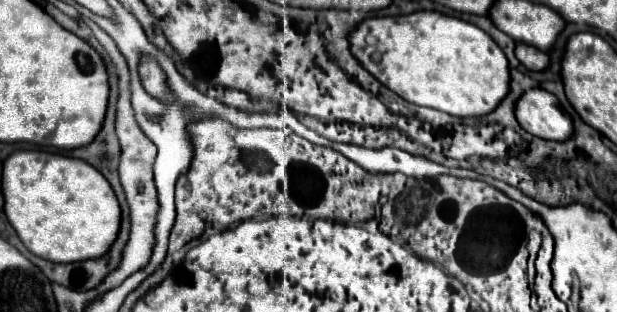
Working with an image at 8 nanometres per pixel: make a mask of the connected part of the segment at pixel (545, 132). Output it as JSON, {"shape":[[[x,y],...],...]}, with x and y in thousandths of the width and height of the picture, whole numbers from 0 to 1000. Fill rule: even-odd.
{"shape":[[[862,282],[836,333],[836,378],[843,404],[872,436],[898,455],[917,455],[930,429],[924,372],[908,346],[904,314],[878,282]]]}

